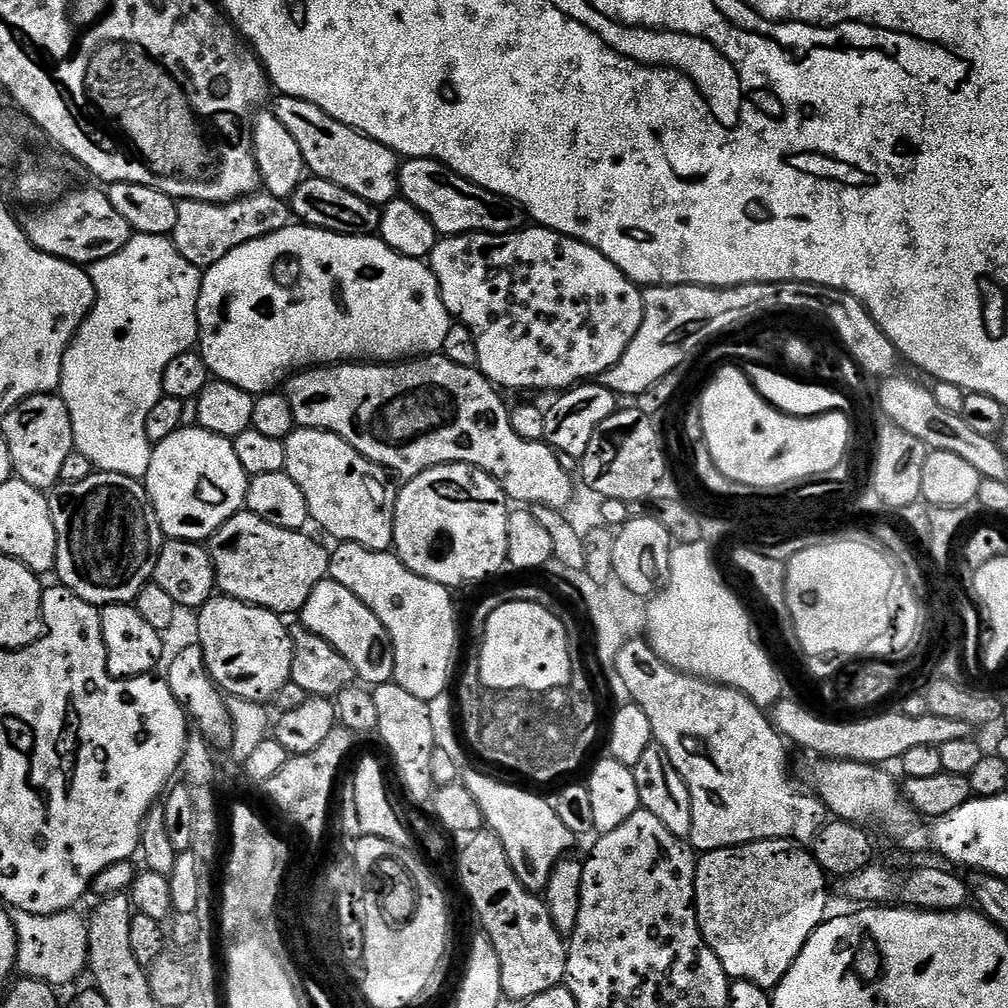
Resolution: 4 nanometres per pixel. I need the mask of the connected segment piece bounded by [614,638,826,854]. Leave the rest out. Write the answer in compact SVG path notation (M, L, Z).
M644 638L626 642L626 646L618 650L614 675L622 678L631 703L637 704L646 718L650 718L655 743L670 754L674 770L682 774L690 790L694 817L690 844L697 853L739 848L742 844L753 844L755 840L790 840L804 846L816 839L826 823L825 806L819 796L808 790L803 792L788 777L788 752L784 749L786 741L776 731L765 709L759 708L749 696L735 688L709 684L706 680L671 668L656 657L652 645Z

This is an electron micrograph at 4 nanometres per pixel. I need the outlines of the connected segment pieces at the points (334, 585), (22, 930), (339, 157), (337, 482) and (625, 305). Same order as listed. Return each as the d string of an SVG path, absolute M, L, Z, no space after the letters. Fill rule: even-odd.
M329 578L314 586L302 610L303 616L303 627L318 638L330 642L330 646L334 646L334 650L338 650L338 654L342 654L342 658L350 662L357 677L365 685L386 684L395 677L394 654L388 639L388 631L384 629L379 618L337 580Z
M69 910L66 912L55 912L49 916L39 916L38 914L30 914L29 912L16 912L12 916L12 924L16 927L16 962L19 968L19 971L23 973L25 977L29 980L40 980L44 984L51 986L59 986L58 984L68 984L74 981L87 967L88 960L88 926L85 917L76 915L75 911Z
M277 95L270 104L270 111L276 115L278 122L290 130L298 150L302 150L307 171L313 177L329 180L350 194L358 194L366 202L377 206L388 204L400 196L401 157L390 151L382 142L371 140L350 126L330 118L318 106L293 96ZM273 103L273 104L272 104Z
M297 427L283 442L286 450L284 471L290 478L294 478L298 490L306 494L306 506L313 525L317 524L322 531L329 532L334 538L333 541L357 544L372 552L386 552L393 547L397 489L392 488L393 477L385 469L367 460L338 434L321 428Z
M528 226L519 232L507 232L501 236L495 236L492 232L467 232L464 236L446 236L437 239L436 248L430 257L430 267L432 273L436 275L440 297L448 315L453 321L465 324L470 334L474 334L478 346L479 371L483 372L484 377L500 390L533 388L536 392L555 393L557 390L567 390L581 382L599 378L606 370L610 370L610 366L618 362L618 358L622 358L626 346L630 346L634 334L638 334L638 326L642 326L645 310L643 291L597 248L591 248L589 244L564 236L561 232L552 232L549 228Z

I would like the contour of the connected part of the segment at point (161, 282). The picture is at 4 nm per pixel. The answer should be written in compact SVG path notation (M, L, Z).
M136 234L118 254L110 254L110 258L90 265L87 274L92 279L96 301L68 345L58 394L70 414L75 451L86 454L95 471L126 474L126 478L143 481L154 447L146 438L146 418L150 418L150 410L158 406L164 395L162 374L166 374L166 366L170 366L178 354L193 351L198 344L198 294L202 272L178 254L169 237Z

